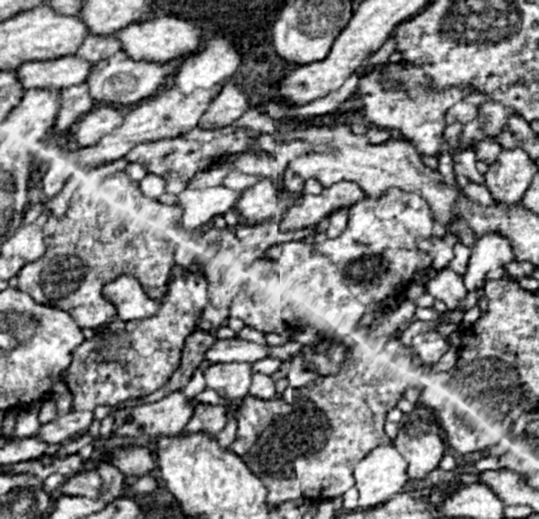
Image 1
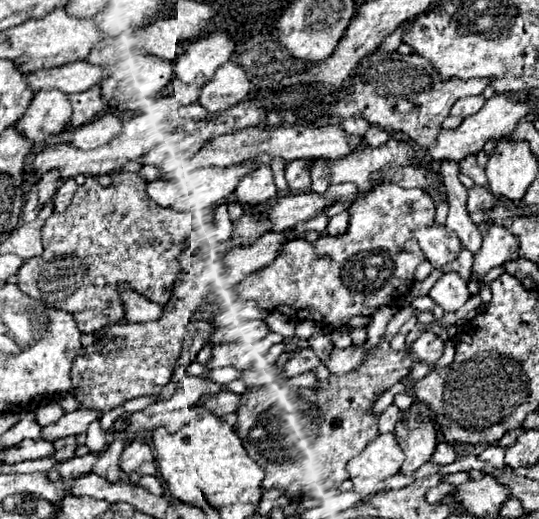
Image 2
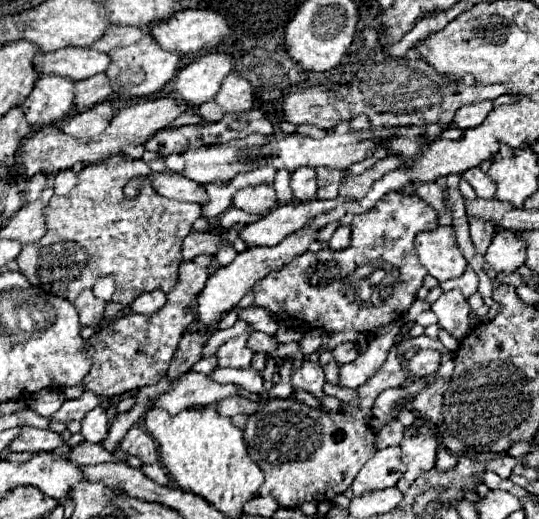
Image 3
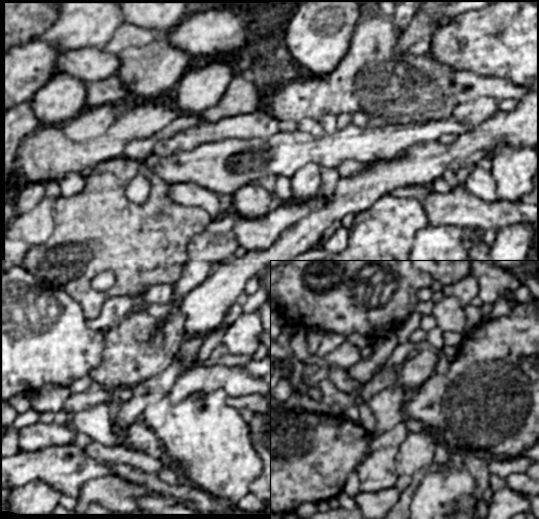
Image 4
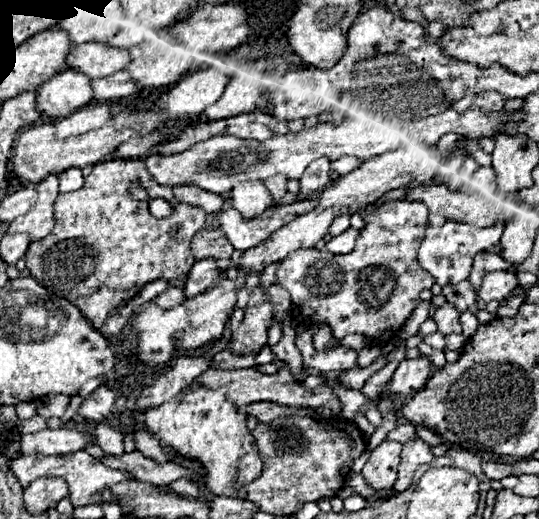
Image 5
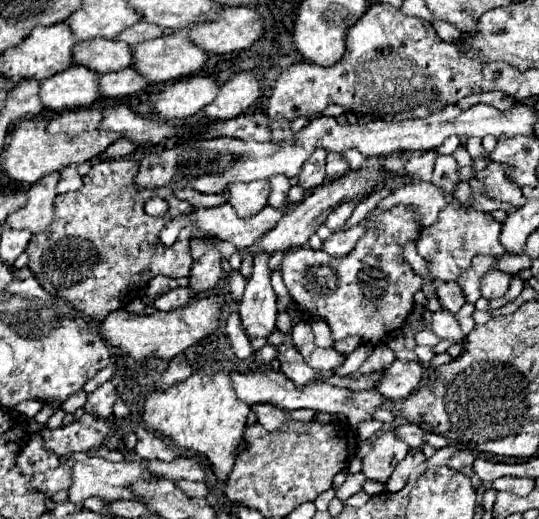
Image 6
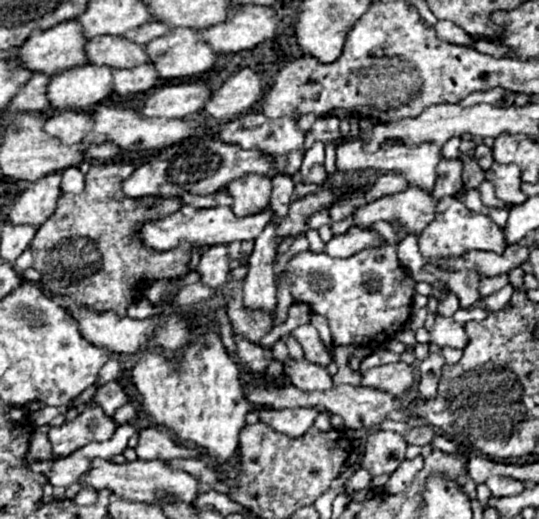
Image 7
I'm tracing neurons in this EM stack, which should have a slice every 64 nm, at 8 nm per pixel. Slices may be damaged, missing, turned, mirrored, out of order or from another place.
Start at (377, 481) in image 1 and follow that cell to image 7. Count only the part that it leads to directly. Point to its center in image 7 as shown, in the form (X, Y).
(385, 451)

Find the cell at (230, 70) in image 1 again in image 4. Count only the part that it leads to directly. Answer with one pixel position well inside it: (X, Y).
(201, 90)

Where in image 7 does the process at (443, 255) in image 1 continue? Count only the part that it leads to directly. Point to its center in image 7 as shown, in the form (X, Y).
(456, 230)

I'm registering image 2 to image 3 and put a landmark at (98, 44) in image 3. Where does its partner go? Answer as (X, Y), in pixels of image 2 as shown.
(101, 56)

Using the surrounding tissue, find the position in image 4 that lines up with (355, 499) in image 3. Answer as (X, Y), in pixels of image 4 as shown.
(356, 500)

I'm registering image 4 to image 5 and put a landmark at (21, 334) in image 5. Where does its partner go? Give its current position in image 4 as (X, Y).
(19, 328)

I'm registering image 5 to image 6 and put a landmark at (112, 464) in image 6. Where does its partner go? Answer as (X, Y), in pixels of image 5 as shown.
(115, 465)

